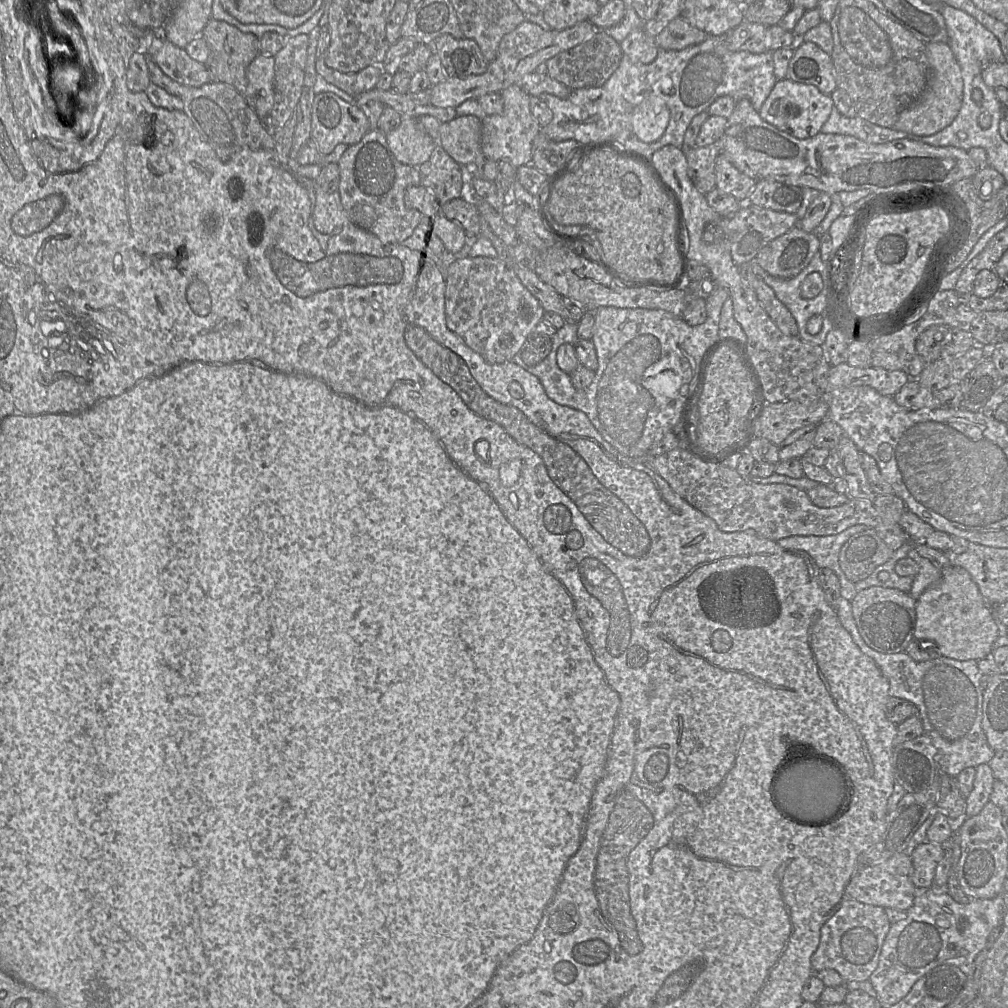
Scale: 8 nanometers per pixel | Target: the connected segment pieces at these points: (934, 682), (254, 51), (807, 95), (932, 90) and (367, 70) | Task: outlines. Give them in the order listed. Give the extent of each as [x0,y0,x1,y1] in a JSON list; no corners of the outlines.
[[836,597,995,777],[201,18,260,102],[758,78,833,139],[893,42,963,136],[316,24,383,97]]

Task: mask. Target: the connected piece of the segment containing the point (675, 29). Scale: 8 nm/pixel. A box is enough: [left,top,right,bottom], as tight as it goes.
[655,16,713,51]

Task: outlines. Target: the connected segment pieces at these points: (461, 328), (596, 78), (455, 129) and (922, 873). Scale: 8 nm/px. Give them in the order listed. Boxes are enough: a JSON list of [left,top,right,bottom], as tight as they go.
[[445,257,543,364],[545,30,623,90],[439,116,481,168],[911,841,945,888]]

